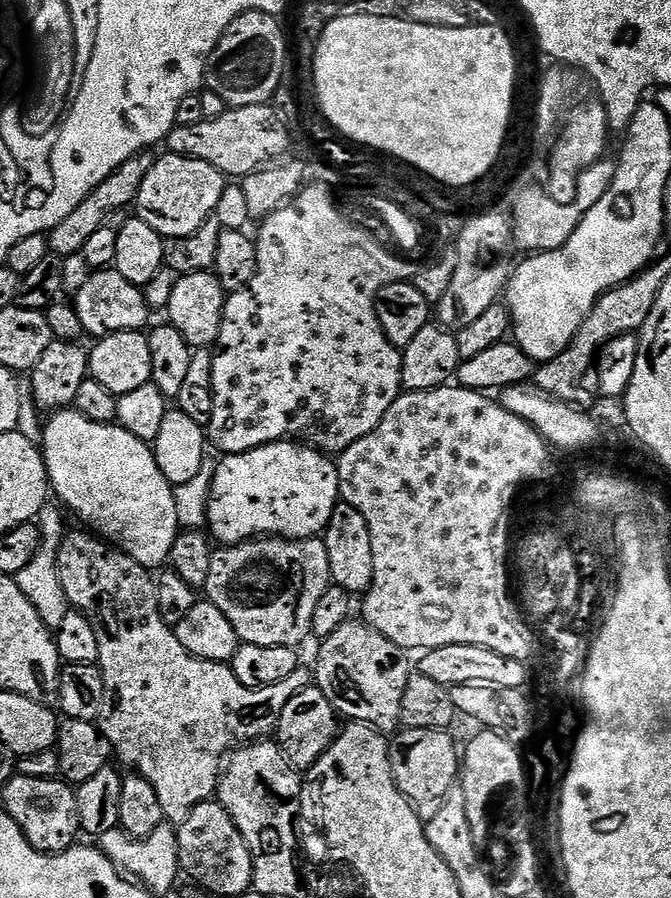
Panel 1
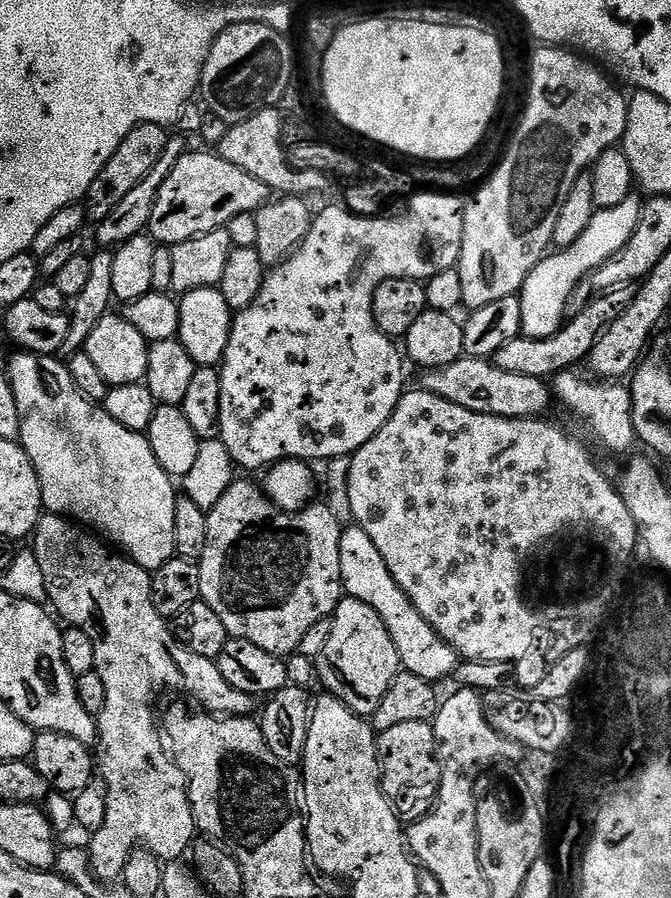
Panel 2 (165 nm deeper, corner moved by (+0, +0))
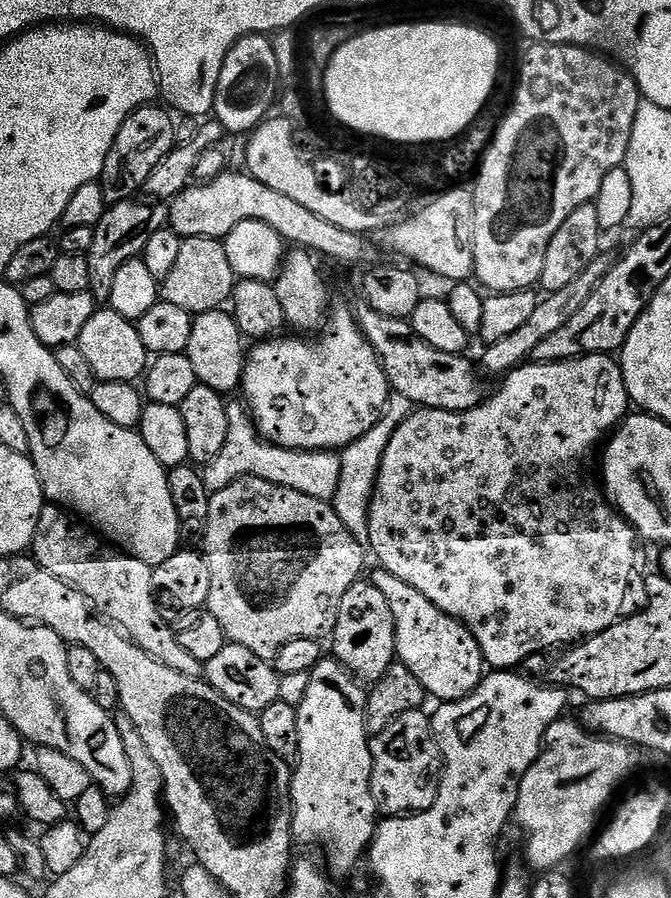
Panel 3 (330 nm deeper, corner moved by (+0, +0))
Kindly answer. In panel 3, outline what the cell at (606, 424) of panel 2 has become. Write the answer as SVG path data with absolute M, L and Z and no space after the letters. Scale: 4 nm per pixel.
M608 354L580 356L576 360L549 364L525 362L507 373L502 383L504 385L477 408L465 412L416 408L394 430L382 456L369 506L369 549L371 555L373 553L380 559L379 567L394 574L394 578L402 578L406 586L414 586L418 594L430 598L430 602L450 618L461 620L470 634L474 634L489 669L516 670L524 660L547 653L547 648L556 648L559 644L568 646L583 636L592 637L621 619L623 612L620 611L628 600L628 583L636 564L638 537L636 529L609 504L597 477L595 480L588 473L592 455L595 452L597 455L601 445L624 423L630 412L626 382L619 363Z

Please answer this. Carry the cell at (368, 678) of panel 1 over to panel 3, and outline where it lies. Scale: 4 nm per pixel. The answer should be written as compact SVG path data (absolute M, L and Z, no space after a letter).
M367 579L357 580L350 590L342 597L342 606L338 606L338 622L330 637L332 643L331 655L340 661L357 680L375 682L386 674L386 670L397 659L396 627L394 614L386 603L378 586Z

